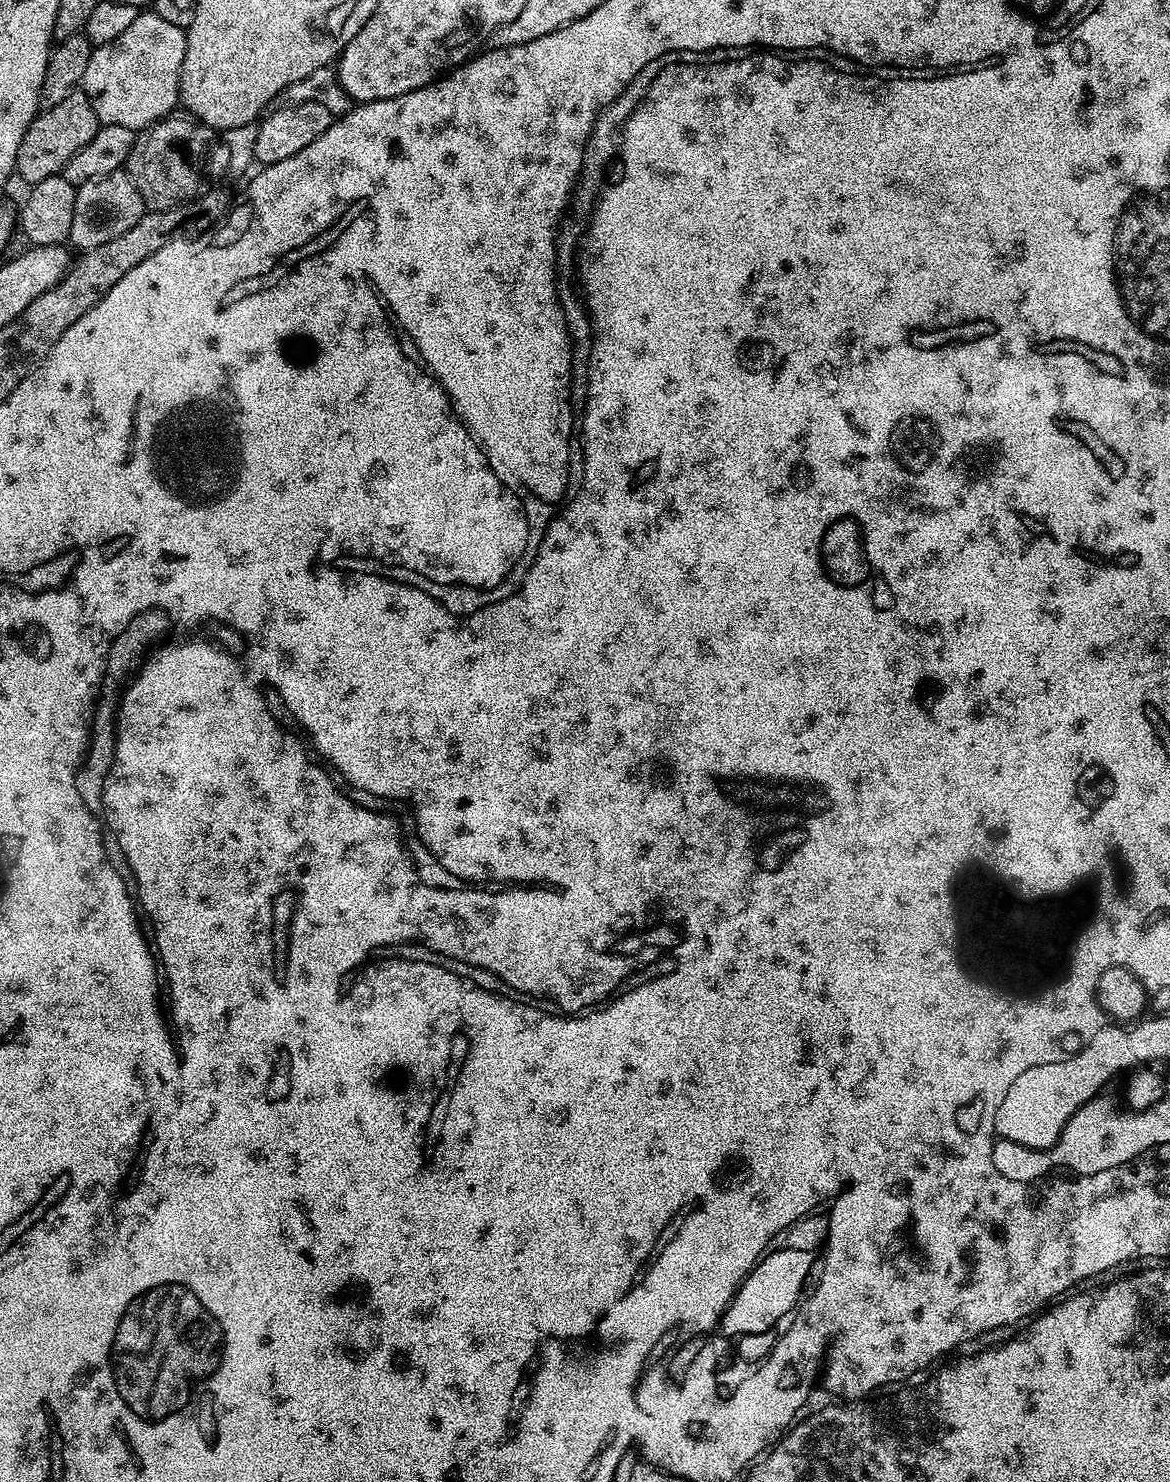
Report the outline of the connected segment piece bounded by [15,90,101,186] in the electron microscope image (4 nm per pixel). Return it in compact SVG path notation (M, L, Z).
M77 90L62 98L58 106L44 108L30 122L26 134L22 138L22 146L18 146L15 175L31 186L42 182L42 178L63 173L66 162L94 138L100 128L98 114L94 114L94 106L90 98L82 90Z

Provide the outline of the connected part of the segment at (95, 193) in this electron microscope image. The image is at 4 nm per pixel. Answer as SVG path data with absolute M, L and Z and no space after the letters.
M127 171L111 172L102 178L94 178L81 184L76 189L74 223L71 224L68 235L71 247L87 250L94 246L102 246L102 242L110 242L110 238L126 234L126 230L130 230L130 226L134 226L134 222L138 222L138 218L142 218L145 211L142 194L138 194L138 186L134 186Z

